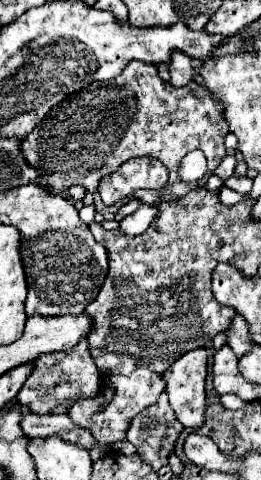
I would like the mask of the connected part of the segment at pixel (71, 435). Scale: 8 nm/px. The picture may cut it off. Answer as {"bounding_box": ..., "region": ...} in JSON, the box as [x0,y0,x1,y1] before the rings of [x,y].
{"bounding_box":[20,415,96,449],"region":[[[22,415],[20,417],[20,427],[26,437],[52,437],[60,435],[66,443],[74,443],[82,449],[90,449],[96,445],[92,439],[92,433],[88,429],[76,427],[68,415]]]}

